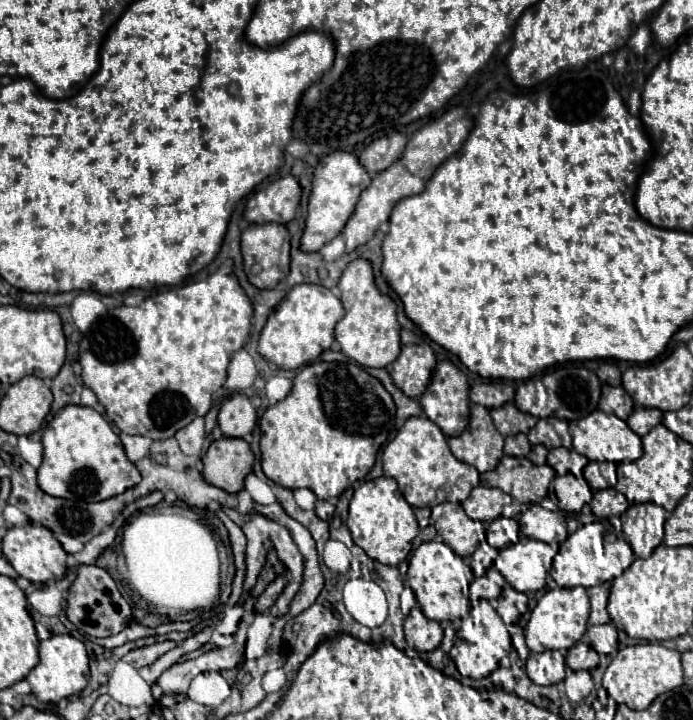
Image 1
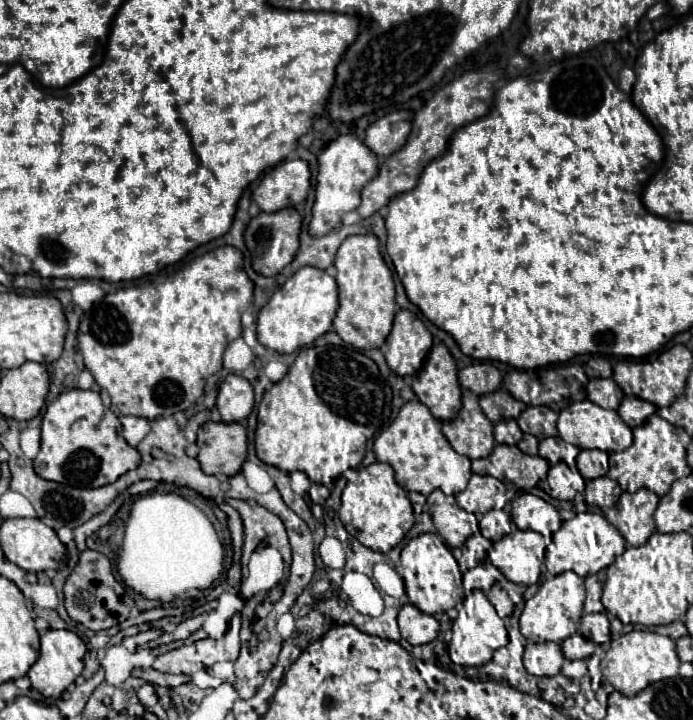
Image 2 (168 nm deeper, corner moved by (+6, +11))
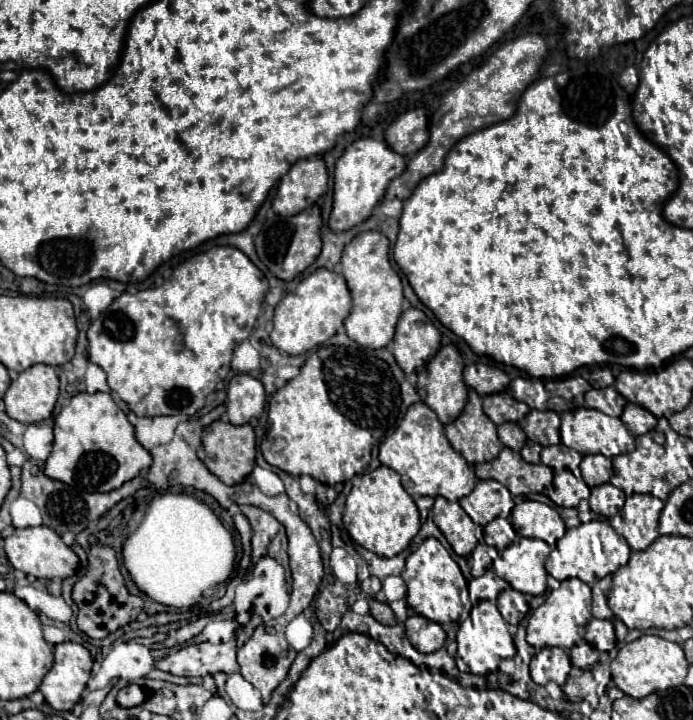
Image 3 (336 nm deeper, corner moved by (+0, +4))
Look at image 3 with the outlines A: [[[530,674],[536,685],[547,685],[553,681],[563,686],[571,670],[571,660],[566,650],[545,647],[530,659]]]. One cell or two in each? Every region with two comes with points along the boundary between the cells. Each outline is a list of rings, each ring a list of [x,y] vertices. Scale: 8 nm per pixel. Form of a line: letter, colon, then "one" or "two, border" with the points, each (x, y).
A: one

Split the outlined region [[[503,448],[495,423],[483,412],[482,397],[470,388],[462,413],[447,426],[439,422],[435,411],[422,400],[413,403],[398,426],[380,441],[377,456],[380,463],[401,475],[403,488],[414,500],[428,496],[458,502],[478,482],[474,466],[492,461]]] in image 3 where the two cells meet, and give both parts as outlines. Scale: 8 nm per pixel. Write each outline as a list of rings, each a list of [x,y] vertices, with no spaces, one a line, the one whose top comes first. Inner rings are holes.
[[[474,389],[468,390],[468,400],[462,413],[453,421],[444,426],[445,436],[455,450],[459,451],[471,466],[495,459],[503,450],[503,442],[499,439],[495,423],[483,412],[482,397]]]
[[[422,400],[413,403],[398,426],[380,441],[377,456],[380,463],[401,475],[403,488],[414,500],[428,496],[458,502],[464,495],[469,495],[478,482],[474,466],[451,446],[445,436],[444,424]]]

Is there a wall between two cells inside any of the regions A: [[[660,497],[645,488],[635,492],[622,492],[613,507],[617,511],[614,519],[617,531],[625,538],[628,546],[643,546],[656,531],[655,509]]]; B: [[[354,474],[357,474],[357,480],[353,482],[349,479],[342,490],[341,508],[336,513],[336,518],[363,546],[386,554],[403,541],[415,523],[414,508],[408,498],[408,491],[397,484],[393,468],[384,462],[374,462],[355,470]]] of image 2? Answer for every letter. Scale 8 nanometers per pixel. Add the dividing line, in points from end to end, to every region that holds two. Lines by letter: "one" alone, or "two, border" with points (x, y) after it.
A: one
B: one

